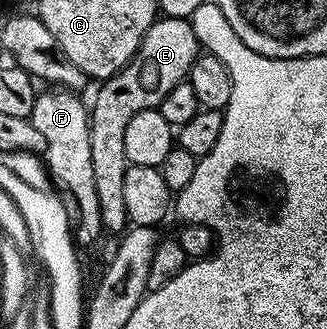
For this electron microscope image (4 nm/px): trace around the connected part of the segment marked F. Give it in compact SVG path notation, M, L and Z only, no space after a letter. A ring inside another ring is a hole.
M50 91L54 93L39 92L34 98L34 106L30 112L28 120L44 135L46 152L44 160L48 166L48 172L53 184L63 185L68 192L74 196L74 205L78 208L78 221L76 217L76 228L73 230L72 237L79 246L90 245L98 236L103 236L102 220L100 219L100 202L96 199L96 179L92 175L92 147L88 143L90 134L90 115L88 105L81 101L79 94L74 91Z

